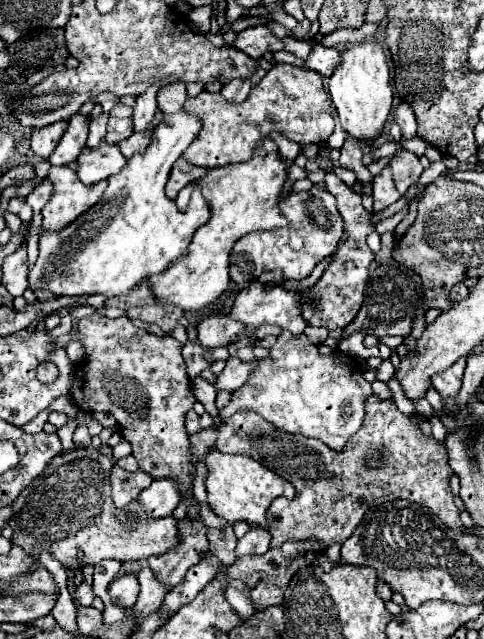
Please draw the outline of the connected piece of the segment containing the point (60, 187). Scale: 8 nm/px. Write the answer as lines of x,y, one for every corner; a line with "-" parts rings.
52,167
48,175
54,183
54,193
42,209
42,231
60,231
84,211
88,211
104,193
106,181
96,185
84,185
78,181
76,173
64,167

